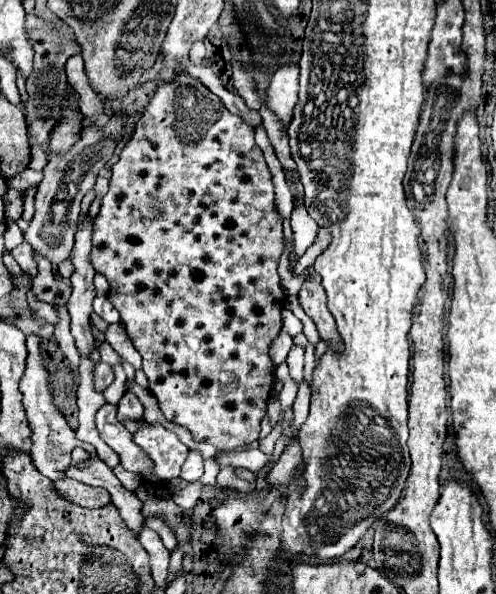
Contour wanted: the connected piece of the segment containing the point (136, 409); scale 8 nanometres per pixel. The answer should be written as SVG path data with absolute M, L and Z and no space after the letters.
M127 391L127 393L123 395L123 399L119 401L117 407L119 407L119 413L117 413L119 421L123 421L123 419L133 419L133 421L137 421L137 419L143 417L143 405L141 405L141 401L137 399L137 395L131 393L131 391Z

